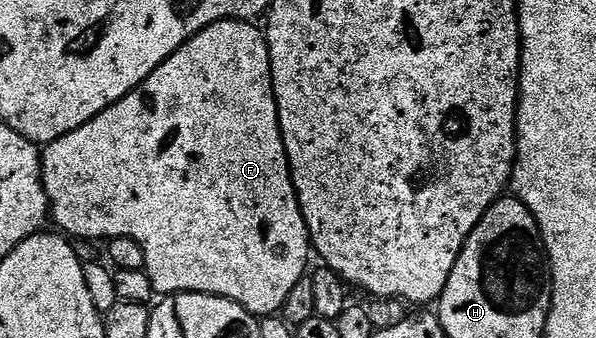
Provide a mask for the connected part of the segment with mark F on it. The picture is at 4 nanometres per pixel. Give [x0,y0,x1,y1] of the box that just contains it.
[42,19,310,317]

